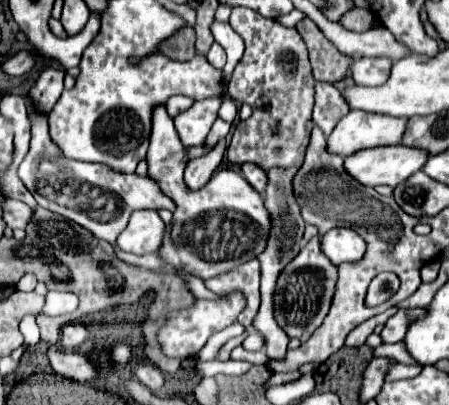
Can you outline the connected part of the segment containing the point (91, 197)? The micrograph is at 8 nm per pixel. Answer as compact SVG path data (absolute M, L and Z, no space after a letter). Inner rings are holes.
M32 116L32 142L30 152L26 154L24 162L18 168L20 180L30 188L36 202L52 210L82 228L86 228L94 238L106 240L114 246L120 258L122 252L116 248L118 234L126 228L128 218L134 210L176 210L176 204L172 198L168 198L158 182L150 176L138 176L136 172L124 174L116 172L106 164L88 164L88 162L76 162L62 156L62 150L52 142L48 134L48 120L44 116Z

